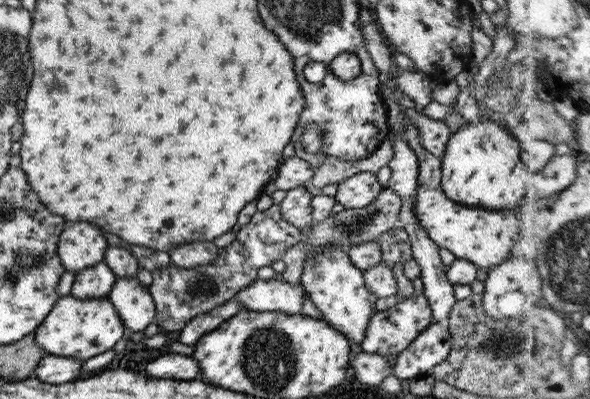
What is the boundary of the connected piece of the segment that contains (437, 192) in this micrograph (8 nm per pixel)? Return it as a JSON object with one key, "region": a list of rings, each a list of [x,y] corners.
{"region":[[[407,118],[404,136],[409,147],[416,153],[419,162],[419,175],[416,184],[416,197],[412,212],[418,218],[420,228],[428,234],[437,248],[446,248],[456,259],[466,260],[477,268],[491,269],[510,258],[516,242],[520,240],[520,216],[518,208],[512,210],[484,210],[482,208],[468,208],[462,204],[452,202],[442,190],[440,182],[441,158],[430,154],[421,144],[415,122]]]}

